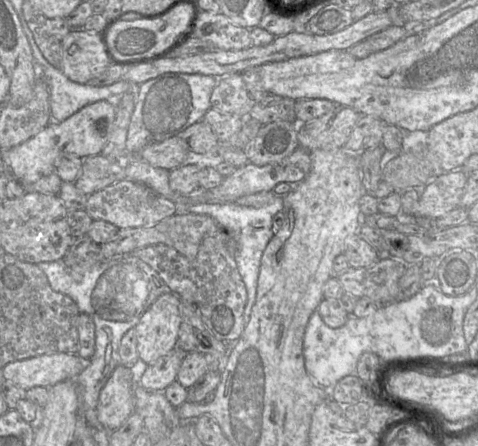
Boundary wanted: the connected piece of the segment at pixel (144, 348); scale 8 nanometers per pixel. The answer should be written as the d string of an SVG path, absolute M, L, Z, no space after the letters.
M166 292L143 313L135 325L137 352L141 360L152 364L176 348L181 324L180 298Z

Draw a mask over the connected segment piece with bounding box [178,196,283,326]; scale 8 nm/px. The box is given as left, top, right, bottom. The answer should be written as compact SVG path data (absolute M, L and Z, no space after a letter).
M281 196L275 197L272 202L260 208L241 206L236 203L181 203L178 205L178 213L193 213L211 217L234 241L233 257L247 291L247 301L243 313L244 326L249 321L252 307L256 301L261 258L274 235L273 217L280 211L283 211L283 197Z

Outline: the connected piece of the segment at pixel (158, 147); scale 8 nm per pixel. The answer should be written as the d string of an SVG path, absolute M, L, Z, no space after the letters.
M174 136L145 146L139 151L138 156L153 167L171 171L184 163L188 152L184 142L178 136Z

